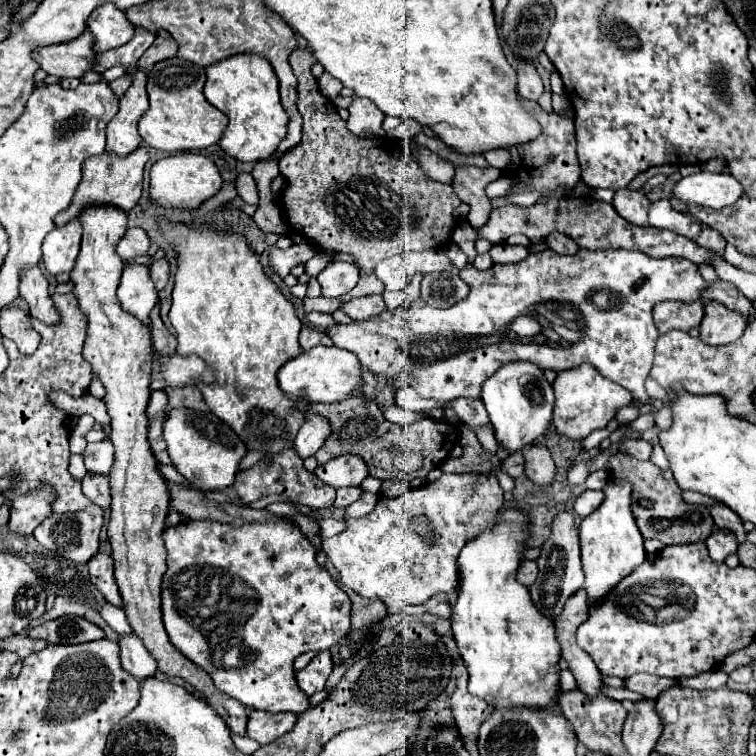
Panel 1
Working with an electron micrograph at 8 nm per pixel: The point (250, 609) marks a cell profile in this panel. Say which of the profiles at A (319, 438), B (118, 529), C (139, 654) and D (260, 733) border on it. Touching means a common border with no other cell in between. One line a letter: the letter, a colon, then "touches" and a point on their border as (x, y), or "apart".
A: apart
B: touches (176, 647)
C: apart
D: touches (273, 713)

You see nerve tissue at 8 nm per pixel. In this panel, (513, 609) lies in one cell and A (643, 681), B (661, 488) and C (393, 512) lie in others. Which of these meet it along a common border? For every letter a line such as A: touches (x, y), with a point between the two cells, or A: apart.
A: apart
B: apart
C: touches (470, 541)

